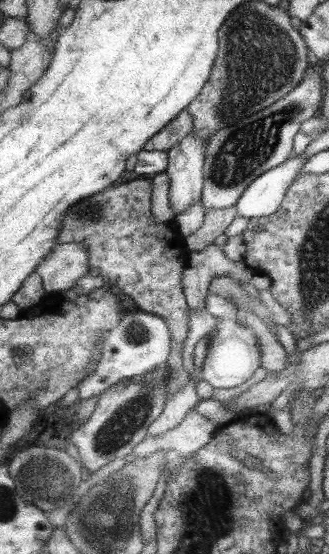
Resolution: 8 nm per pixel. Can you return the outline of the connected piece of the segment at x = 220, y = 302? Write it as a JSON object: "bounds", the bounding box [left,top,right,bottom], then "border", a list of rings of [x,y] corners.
{"bounds":[203,291,263,389],"border":[[[212,291],[207,298],[207,310],[215,317],[219,317],[219,324],[214,331],[211,351],[203,367],[204,380],[217,389],[239,387],[247,383],[262,366],[263,348],[259,344],[258,335],[246,322],[244,311],[241,311],[240,307],[229,298]]]}

